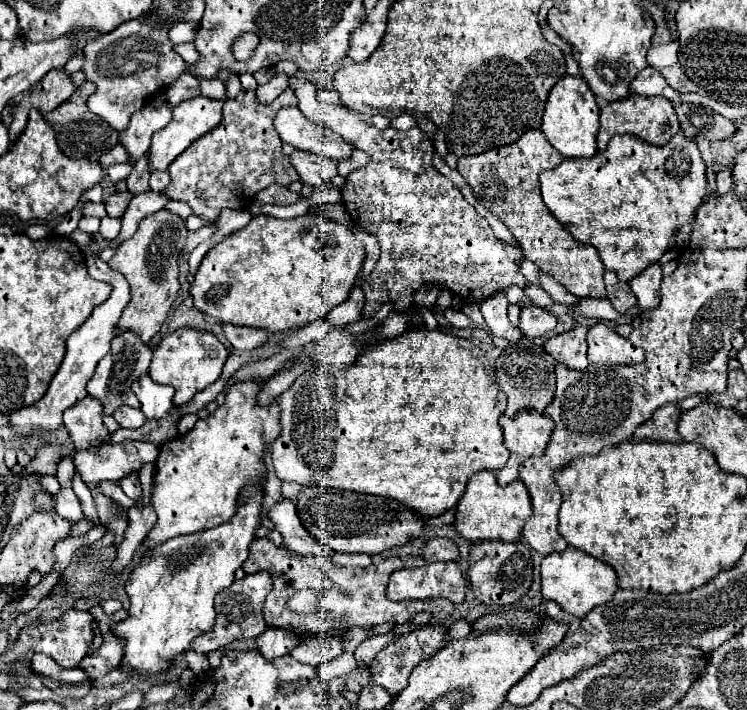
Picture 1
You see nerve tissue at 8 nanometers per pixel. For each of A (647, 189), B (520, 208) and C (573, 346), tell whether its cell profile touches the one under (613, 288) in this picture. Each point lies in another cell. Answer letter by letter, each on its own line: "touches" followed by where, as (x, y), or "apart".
A: touches (617, 275)
B: touches (604, 285)
C: apart

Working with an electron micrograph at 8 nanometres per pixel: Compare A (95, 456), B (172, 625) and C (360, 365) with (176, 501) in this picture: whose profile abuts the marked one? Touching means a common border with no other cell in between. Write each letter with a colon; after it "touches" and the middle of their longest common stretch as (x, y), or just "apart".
A: touches (158, 454)
B: touches (207, 528)
C: touches (279, 423)

